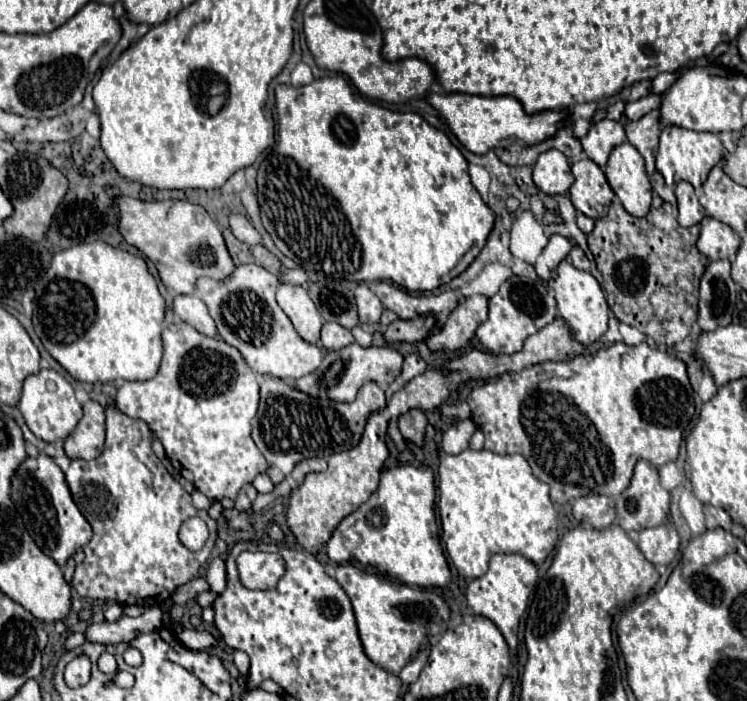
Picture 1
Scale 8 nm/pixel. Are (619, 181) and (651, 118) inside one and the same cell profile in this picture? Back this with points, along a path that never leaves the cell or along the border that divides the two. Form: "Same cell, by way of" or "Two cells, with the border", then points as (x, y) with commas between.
Two cells, with the border (627, 142), (634, 145), (644, 158), (645, 170), (649, 176)

